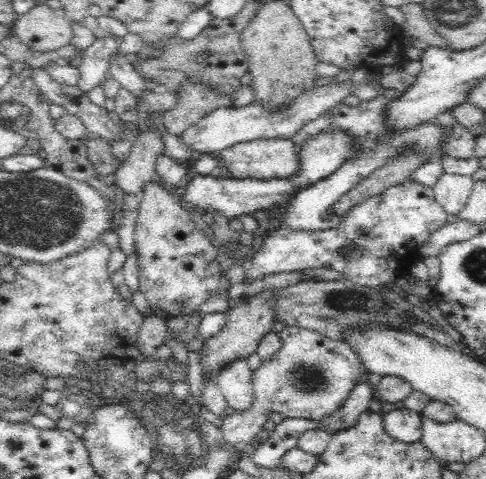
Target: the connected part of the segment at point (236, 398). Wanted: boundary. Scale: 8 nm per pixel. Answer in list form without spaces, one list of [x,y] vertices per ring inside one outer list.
[[[238,357],[226,363],[214,376],[214,381],[223,392],[228,406],[235,411],[243,411],[252,404],[253,370],[246,357]]]

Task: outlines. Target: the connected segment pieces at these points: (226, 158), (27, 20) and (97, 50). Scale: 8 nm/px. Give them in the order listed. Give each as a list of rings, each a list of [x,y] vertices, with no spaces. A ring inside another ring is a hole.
[[[256,139],[248,142],[236,143],[234,146],[217,153],[223,174],[228,172],[231,178],[288,178],[298,172],[298,148],[292,139]]]
[[[40,2],[14,20],[12,32],[30,50],[50,52],[70,44],[73,28],[61,10]]]
[[[107,35],[95,41],[83,52],[83,59],[77,67],[79,79],[75,87],[82,94],[88,94],[101,84],[108,76],[109,56],[111,52],[118,50],[118,38]]]

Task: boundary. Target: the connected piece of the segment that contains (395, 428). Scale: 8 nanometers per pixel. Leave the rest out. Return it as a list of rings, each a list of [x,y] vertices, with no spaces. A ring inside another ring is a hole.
[[[405,406],[384,413],[384,428],[388,435],[395,440],[405,444],[413,444],[422,441],[422,418],[422,412]]]

